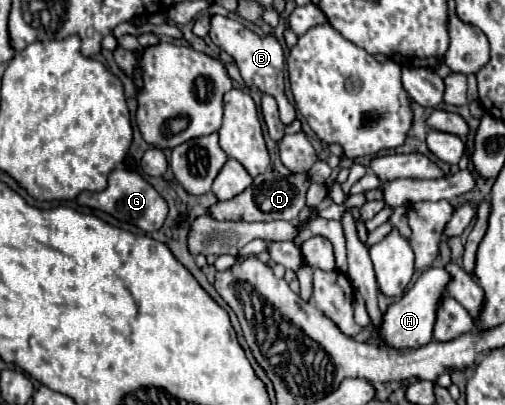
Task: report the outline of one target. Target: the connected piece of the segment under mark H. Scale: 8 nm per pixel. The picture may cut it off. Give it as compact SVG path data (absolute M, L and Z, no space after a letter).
M445 268L425 270L419 276L419 280L413 284L413 288L407 290L399 302L393 302L389 310L383 314L383 330L379 330L379 338L393 348L419 348L429 344L433 340L437 310L441 306L443 296L447 294L449 280L451 280L451 274Z

